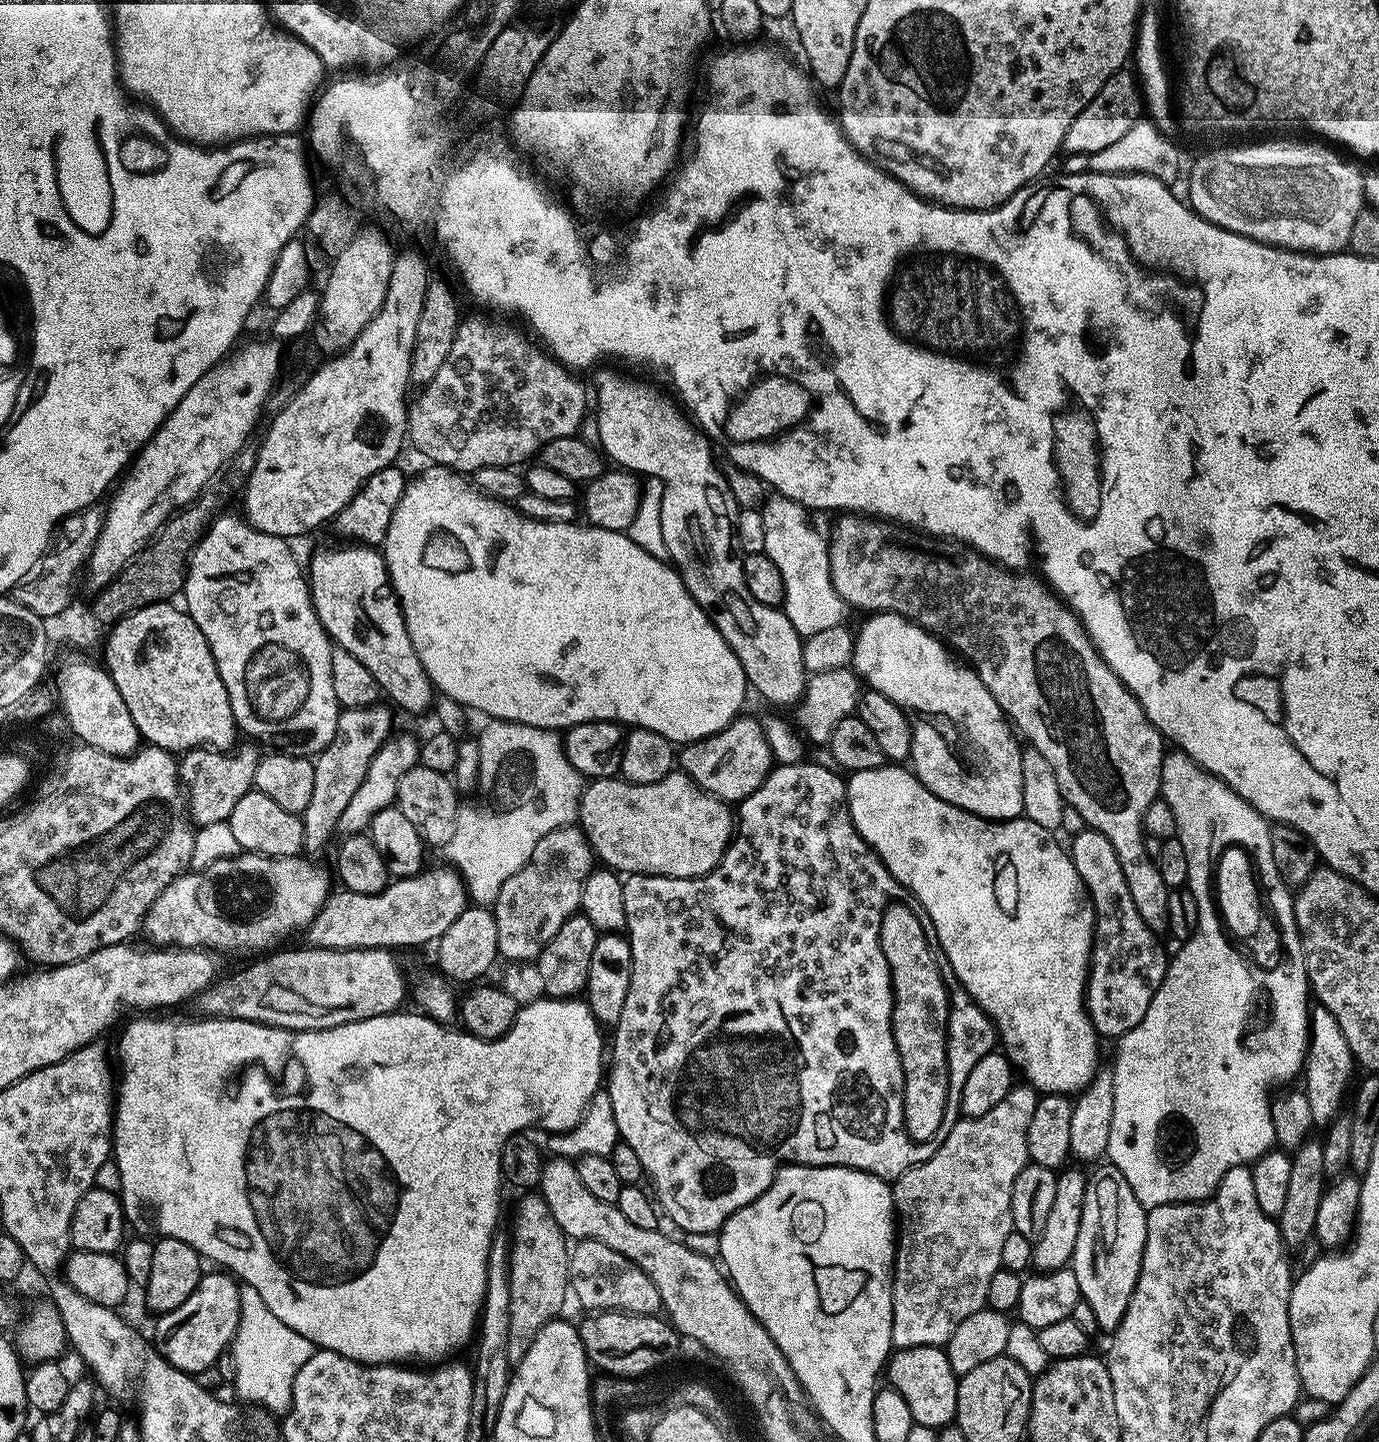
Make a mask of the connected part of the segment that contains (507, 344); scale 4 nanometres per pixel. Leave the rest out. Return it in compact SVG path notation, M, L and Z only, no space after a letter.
M472 316L469 320L468 317L461 319L454 334L454 346L450 346L450 355L447 356L446 362L442 362L438 374L434 374L434 378L430 378L430 382L419 389L420 397L417 400L415 397L408 406L407 439L428 459L428 462L441 468L450 468L453 472L461 474L477 472L482 470L482 466L498 466L499 468L520 466L531 461L546 442L554 442L554 438L574 436L581 431L586 419L584 411L587 408L589 411L590 408L590 396L589 393L588 396L584 393L584 384L576 377L579 375L573 369L558 363L535 339L525 336L516 328L507 328L504 324L491 324L490 321L483 320L480 316Z

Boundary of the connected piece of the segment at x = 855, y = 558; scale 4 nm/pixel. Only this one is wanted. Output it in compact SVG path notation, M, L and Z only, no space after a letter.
M844 514L837 520L840 521L833 526L828 540L828 557L834 590L838 590L845 605L849 609L861 608L864 614L896 612L940 637L953 653L967 661L978 678L982 678L986 690L994 694L994 702L998 702L1015 731L1050 762L1065 805L1071 811L1073 808L1087 827L1110 838L1110 846L1114 846L1114 854L1118 854L1118 862L1122 862L1122 874L1126 874L1126 886L1130 886L1130 898L1134 898L1142 922L1146 922L1152 932L1167 933L1170 890L1166 882L1162 882L1156 861L1148 856L1144 845L1144 815L1160 796L1166 741L1149 722L1135 694L1101 658L1075 612L1039 575L1024 576L1028 574L1009 570L966 544L913 534L887 520L863 514Z

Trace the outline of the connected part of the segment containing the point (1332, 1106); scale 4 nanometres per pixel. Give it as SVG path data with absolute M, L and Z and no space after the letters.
M1313 1007L1308 1018L1308 1057L1304 1060L1302 1073L1302 1090L1310 1102L1313 1125L1327 1126L1341 1115L1343 1108L1340 1107L1343 1104L1345 1107L1346 1097L1353 1083L1352 1068L1354 1069L1352 1051L1342 1034L1342 1026L1338 1026L1338 1021L1335 1020L1334 1014L1330 1014L1330 1010Z

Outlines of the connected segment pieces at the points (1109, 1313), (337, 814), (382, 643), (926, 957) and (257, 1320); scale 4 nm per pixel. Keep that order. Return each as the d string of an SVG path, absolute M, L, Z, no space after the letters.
M1111 1162L1096 1167L1100 1166L1088 1176L1082 1206L1080 1244L1074 1246L1070 1267L1074 1278L1078 1278L1081 1300L1093 1308L1098 1318L1100 1332L1111 1334L1122 1322L1122 1314L1126 1314L1126 1306L1138 1282L1146 1246L1148 1212L1140 1205L1138 1198L1134 1198L1134 1190L1130 1190L1130 1182L1122 1178L1122 1170L1115 1168Z
M377 702L369 708L346 708L338 718L338 730L334 730L334 738L324 748L319 749L314 760L314 791L310 794L310 803L302 813L304 821L304 852L320 852L328 844L332 835L337 835L340 819L350 806L350 798L358 786L362 786L362 778L366 778L366 770L374 754L393 735L391 707L383 708Z
M355 542L349 543L348 548L322 548L317 547L312 553L312 559L306 565L306 579L308 582L308 589L312 595L312 605L318 614L318 618L322 622L322 626L328 631L328 639L332 641L335 647L346 650L350 654L354 654L354 658L358 658L358 662L362 662L362 666L366 666L366 670L370 670L370 674L374 674L374 682L380 684L380 691L385 697L389 696L393 700L391 703L397 709L401 708L404 712L424 712L433 707L434 704L434 689L432 680L426 674L426 670L422 666L422 662L418 658L418 654L414 650L414 642L410 642L410 634L406 630L406 622L404 621L404 611L400 608L400 599L396 597L396 592L392 589L392 579L388 577L388 567L384 561L383 551L377 550L375 547L366 544L357 544Z
M893 902L884 911L882 926L880 927L880 941L882 942L882 954L886 954L886 962L890 966L890 974L892 975L892 994L890 997L892 1002L892 1037L896 1043L898 1058L904 1075L904 1128L912 1140L929 1140L934 1138L938 1126L942 1126L942 1110L946 1110L946 1098L948 1097L948 991L936 965L934 954L926 942L926 934L918 923L918 918L914 918L914 910L910 910L907 903Z
M240 1284L240 1321L230 1351L236 1360L234 1391L241 1396L239 1399L273 1414L287 1414L292 1405L294 1378L310 1362L314 1345L275 1316L274 1310L262 1302L262 1294L249 1284Z

